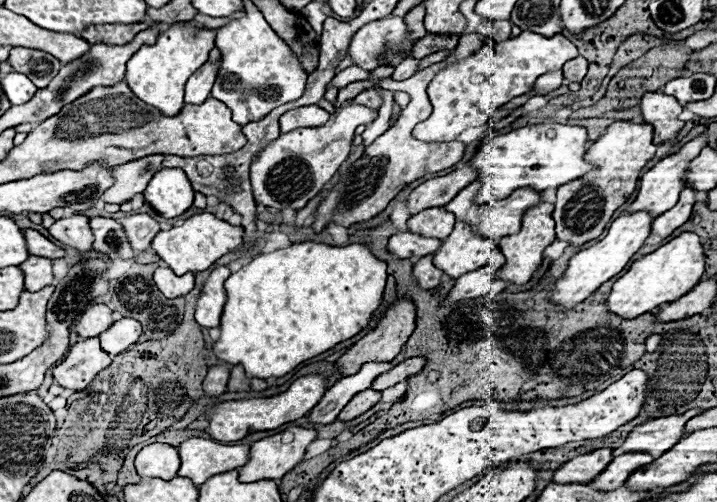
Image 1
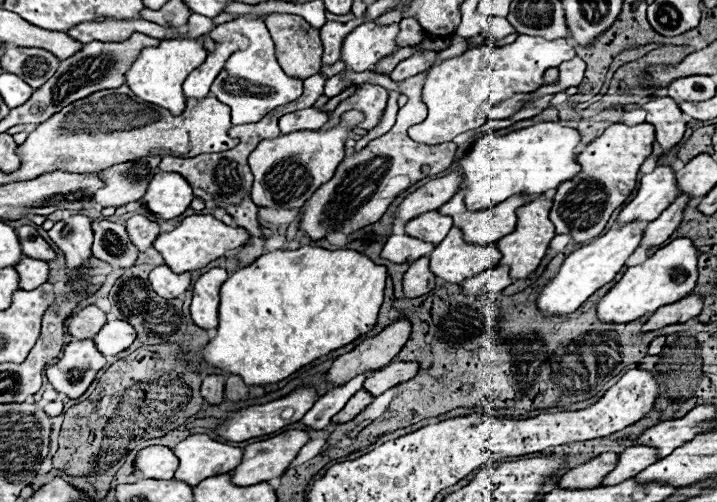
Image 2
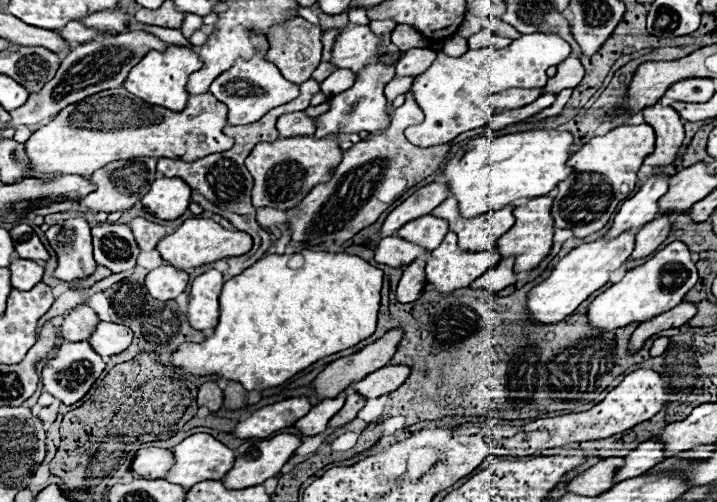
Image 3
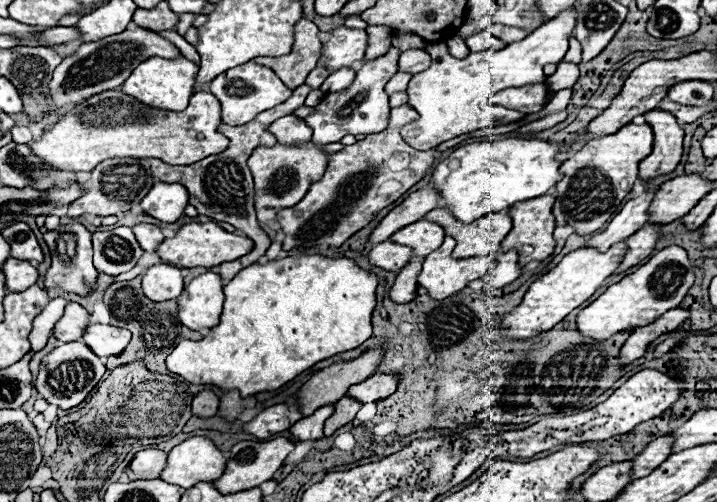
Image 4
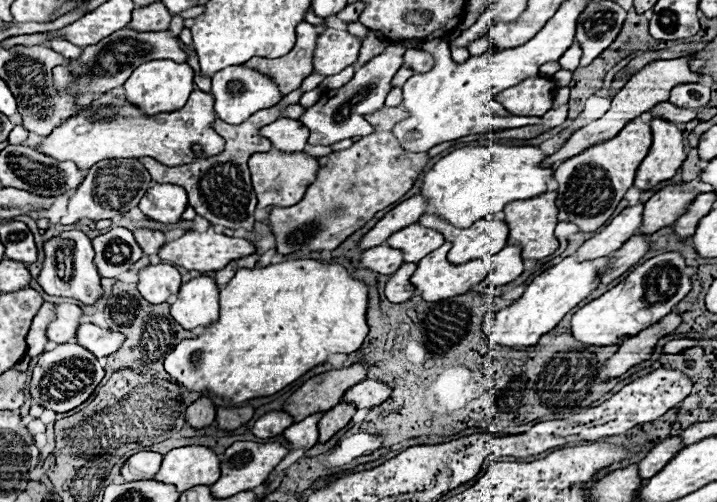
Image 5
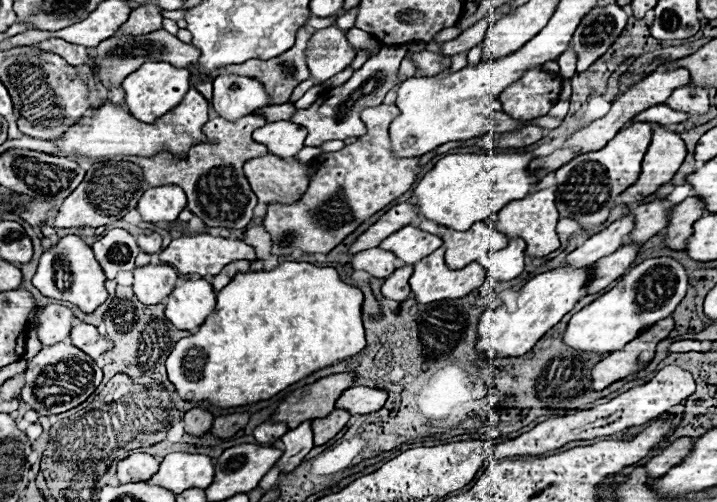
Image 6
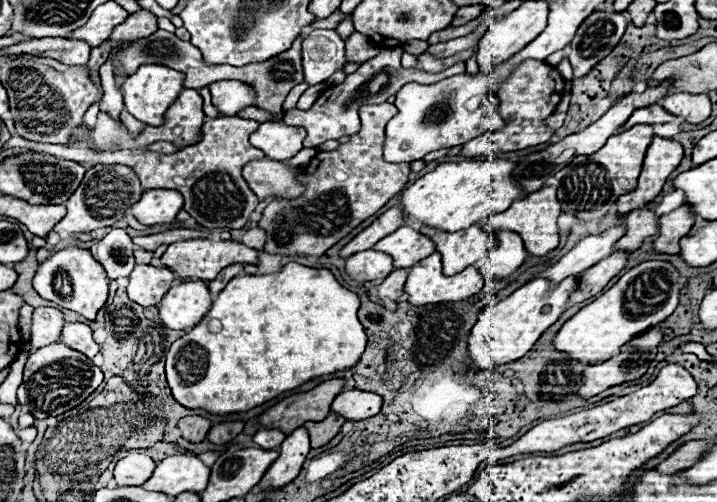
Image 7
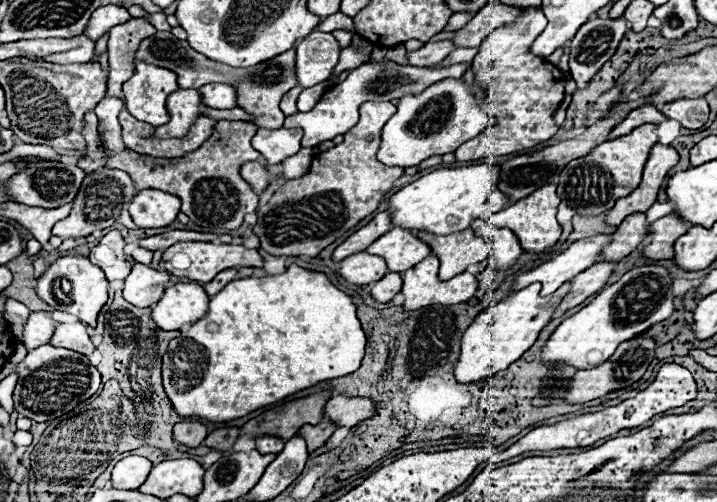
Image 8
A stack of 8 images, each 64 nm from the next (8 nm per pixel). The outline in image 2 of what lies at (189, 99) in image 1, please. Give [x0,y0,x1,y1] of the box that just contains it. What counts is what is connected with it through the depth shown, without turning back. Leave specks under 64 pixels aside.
[184,36,246,100]

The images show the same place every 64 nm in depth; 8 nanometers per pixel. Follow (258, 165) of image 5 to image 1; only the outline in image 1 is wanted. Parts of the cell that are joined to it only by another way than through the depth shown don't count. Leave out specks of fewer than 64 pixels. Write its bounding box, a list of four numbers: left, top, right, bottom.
[250,102,376,210]

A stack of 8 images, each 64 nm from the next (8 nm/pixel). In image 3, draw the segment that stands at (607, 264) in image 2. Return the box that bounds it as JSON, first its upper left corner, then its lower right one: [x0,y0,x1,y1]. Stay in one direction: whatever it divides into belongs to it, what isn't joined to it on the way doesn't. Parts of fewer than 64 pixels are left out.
[528,228,638,324]

